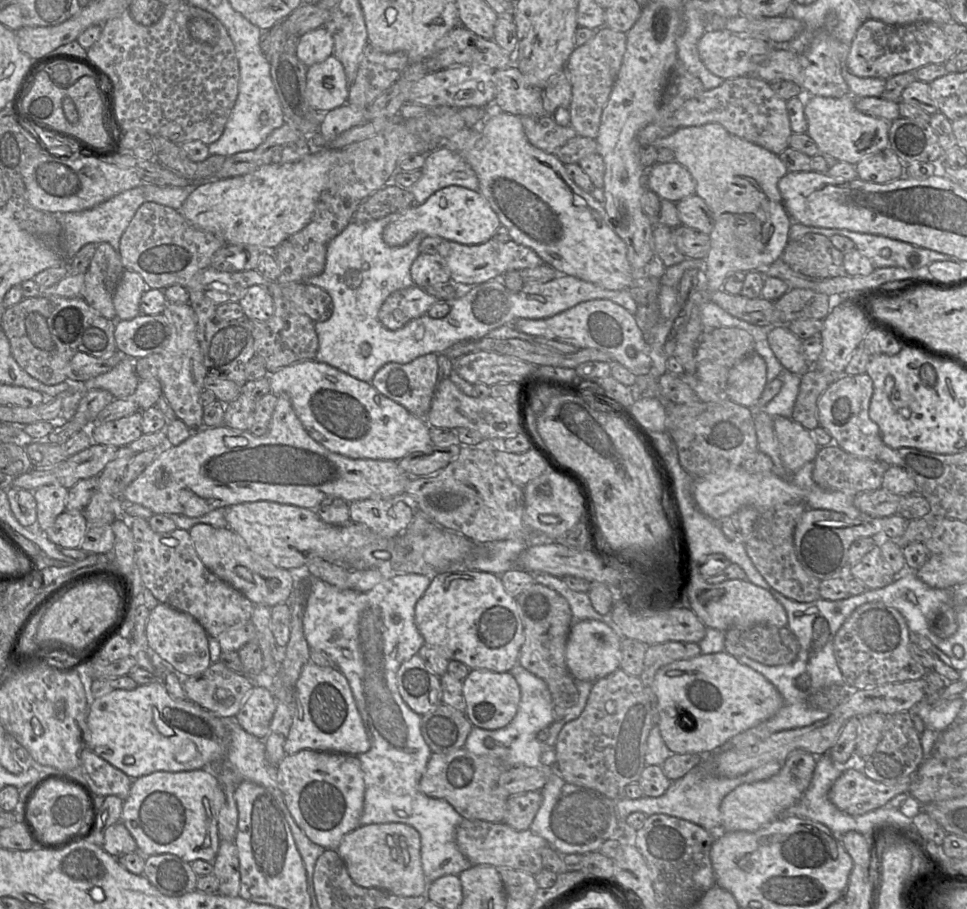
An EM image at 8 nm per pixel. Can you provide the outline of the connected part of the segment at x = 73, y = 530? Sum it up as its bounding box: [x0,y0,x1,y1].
[44,511,88,548]

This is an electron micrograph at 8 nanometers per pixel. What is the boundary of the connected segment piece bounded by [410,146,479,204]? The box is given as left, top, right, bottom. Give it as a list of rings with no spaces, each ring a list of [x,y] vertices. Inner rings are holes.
[[[439,146],[425,156],[422,177],[410,191],[415,204],[424,203],[436,191],[452,186],[479,189],[477,175],[470,165],[448,146]]]

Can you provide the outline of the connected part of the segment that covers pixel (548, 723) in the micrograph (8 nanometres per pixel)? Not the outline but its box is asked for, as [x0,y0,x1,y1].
[463,663,593,767]

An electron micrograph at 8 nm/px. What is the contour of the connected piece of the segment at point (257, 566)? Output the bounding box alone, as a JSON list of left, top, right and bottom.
[188,524,297,608]

